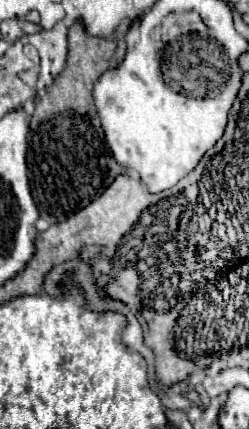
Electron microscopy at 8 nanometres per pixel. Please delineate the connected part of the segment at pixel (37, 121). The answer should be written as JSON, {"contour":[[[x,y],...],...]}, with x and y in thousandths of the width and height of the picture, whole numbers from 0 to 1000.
{"contour":[[[313,47],[273,70],[265,159],[249,163],[249,172],[209,196],[209,210],[233,224],[177,224],[145,242],[145,256],[137,256],[129,280],[120,280],[120,312],[112,312],[112,336],[120,336],[112,364],[104,364],[112,368],[112,401],[120,401],[112,410],[120,410],[129,457],[137,457],[153,490],[161,490],[161,503],[177,513],[193,513],[201,522],[249,517],[281,499],[329,490],[369,466],[386,466],[458,424],[466,410],[506,406],[506,392],[490,392],[458,373],[458,364],[442,359],[442,345],[426,340],[410,294],[402,294],[402,275],[386,266],[386,242],[378,242],[378,228],[369,228],[378,191],[402,182],[410,168],[426,168],[434,159],[458,159],[498,135],[498,121],[506,121],[506,89],[434,93],[434,89],[361,84],[337,65],[329,47]]]}

